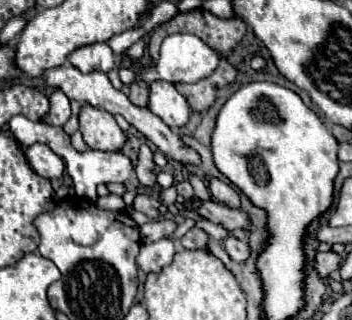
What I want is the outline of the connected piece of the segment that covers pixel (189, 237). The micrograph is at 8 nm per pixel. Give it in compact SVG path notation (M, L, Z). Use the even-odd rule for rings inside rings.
M192 228L192 230L188 230L184 234L184 238L180 242L188 250L204 250L204 252L208 252L208 240L210 240L210 236L204 230Z

